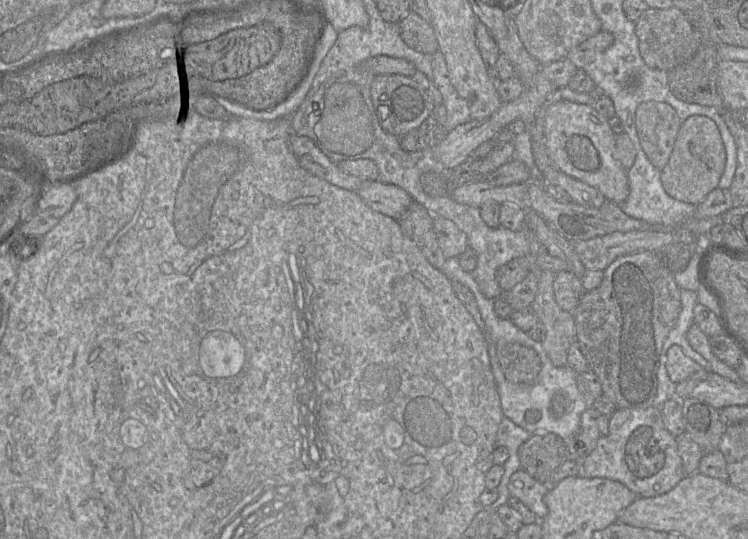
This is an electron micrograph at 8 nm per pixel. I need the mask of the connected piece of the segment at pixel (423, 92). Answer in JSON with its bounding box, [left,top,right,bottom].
[371,74,435,138]

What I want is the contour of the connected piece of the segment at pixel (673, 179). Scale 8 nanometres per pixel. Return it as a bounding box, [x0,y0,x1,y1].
[660,115,726,205]

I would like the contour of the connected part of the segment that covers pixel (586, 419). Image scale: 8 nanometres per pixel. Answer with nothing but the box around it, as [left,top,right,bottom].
[575,406,609,457]

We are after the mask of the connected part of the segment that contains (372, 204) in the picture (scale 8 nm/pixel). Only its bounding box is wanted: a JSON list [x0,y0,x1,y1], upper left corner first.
[357,181,413,220]

